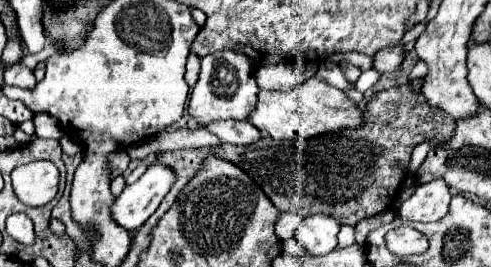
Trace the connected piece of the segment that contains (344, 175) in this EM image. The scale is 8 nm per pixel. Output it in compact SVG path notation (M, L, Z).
M409 84L375 94L367 104L365 116L369 116L365 128L335 132L333 136L317 136L307 142L273 140L265 136L265 140L253 144L253 148L223 144L213 148L205 146L163 152L161 164L167 164L167 168L177 172L175 184L167 196L177 198L187 180L197 174L203 158L215 154L241 166L241 170L263 188L267 198L281 212L289 210L301 214L303 196L303 216L327 214L339 224L357 226L359 220L383 212L395 200L407 176L411 152L417 144L425 140L451 140L455 130L455 120L449 120L439 108L429 108L421 92L413 94Z

